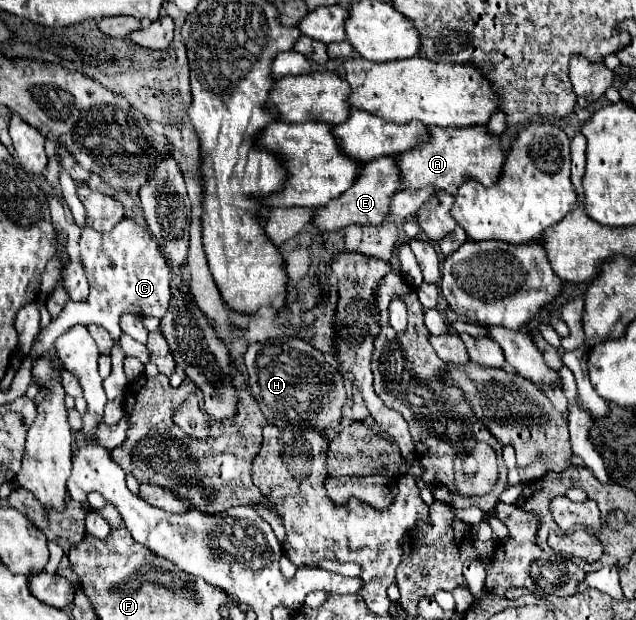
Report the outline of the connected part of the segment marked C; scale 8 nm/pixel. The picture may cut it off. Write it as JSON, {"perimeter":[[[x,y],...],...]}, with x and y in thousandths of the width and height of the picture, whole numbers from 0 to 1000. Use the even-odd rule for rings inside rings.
{"perimeter":[[[192,353],[176,373],[160,376],[151,373],[145,366],[132,366],[129,369],[129,382],[126,382],[126,424],[132,427],[138,456],[142,456],[142,476],[138,485],[129,492],[123,492],[123,498],[97,498],[97,505],[91,508],[91,515],[85,515],[79,524],[72,524],[44,576],[60,579],[66,573],[75,573],[85,566],[85,550],[91,547],[91,540],[110,534],[116,524],[142,524],[142,521],[154,521],[164,531],[170,531],[170,537],[179,547],[179,560],[176,560],[176,602],[173,608],[164,611],[164,631],[167,640],[176,647],[182,640],[192,640],[198,634],[198,621],[201,611],[192,598],[192,585],[198,569],[192,566],[192,560],[186,556],[189,550],[189,511],[195,505],[211,505],[211,508],[239,508],[255,515],[261,508],[261,502],[267,498],[267,485],[270,485],[270,431],[267,421],[258,415],[258,408],[252,405],[252,398],[239,389],[239,382],[233,379],[230,369],[223,369],[220,363],[214,363],[208,353]]]}

